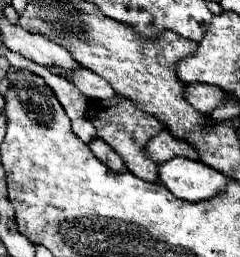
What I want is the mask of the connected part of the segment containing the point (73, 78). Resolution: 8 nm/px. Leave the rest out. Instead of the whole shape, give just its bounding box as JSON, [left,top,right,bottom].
[49,66,116,100]

